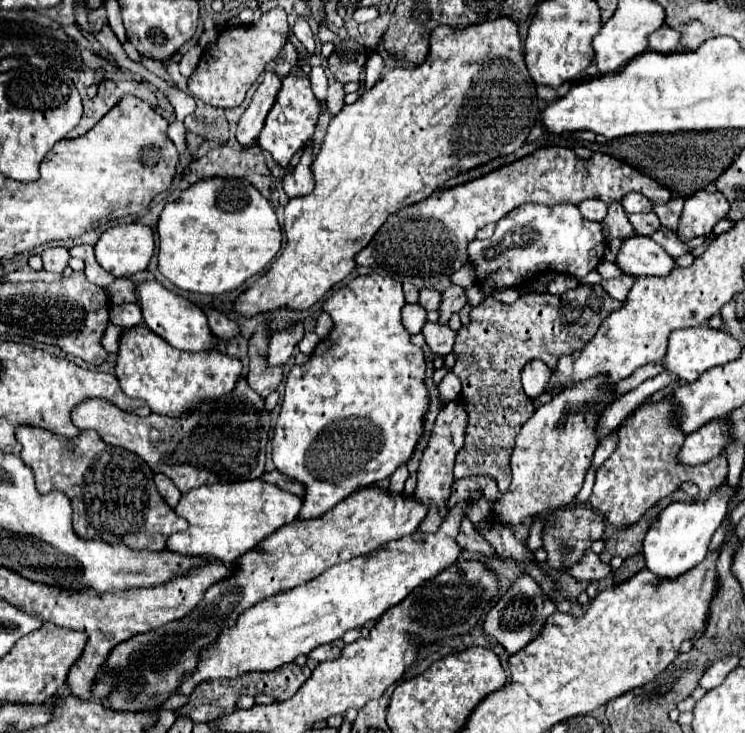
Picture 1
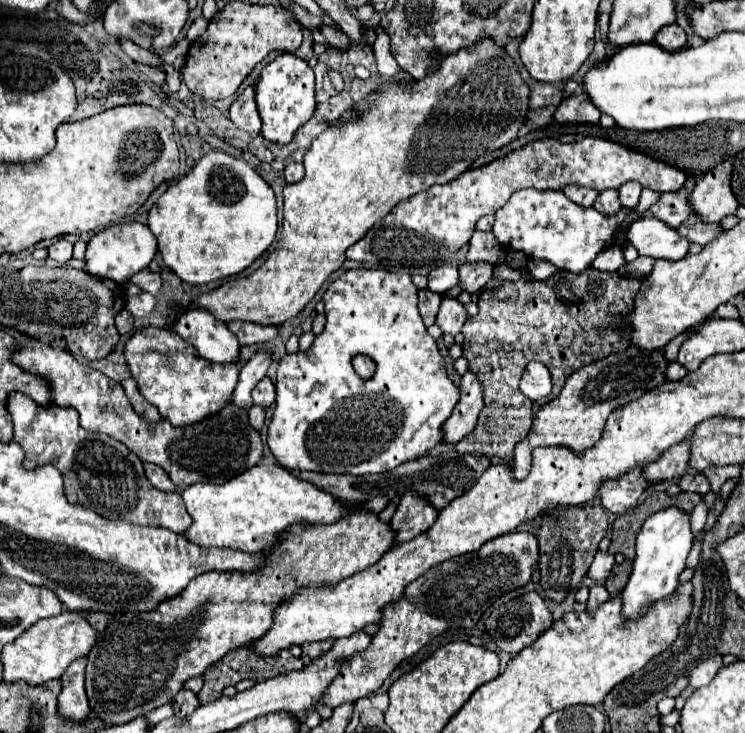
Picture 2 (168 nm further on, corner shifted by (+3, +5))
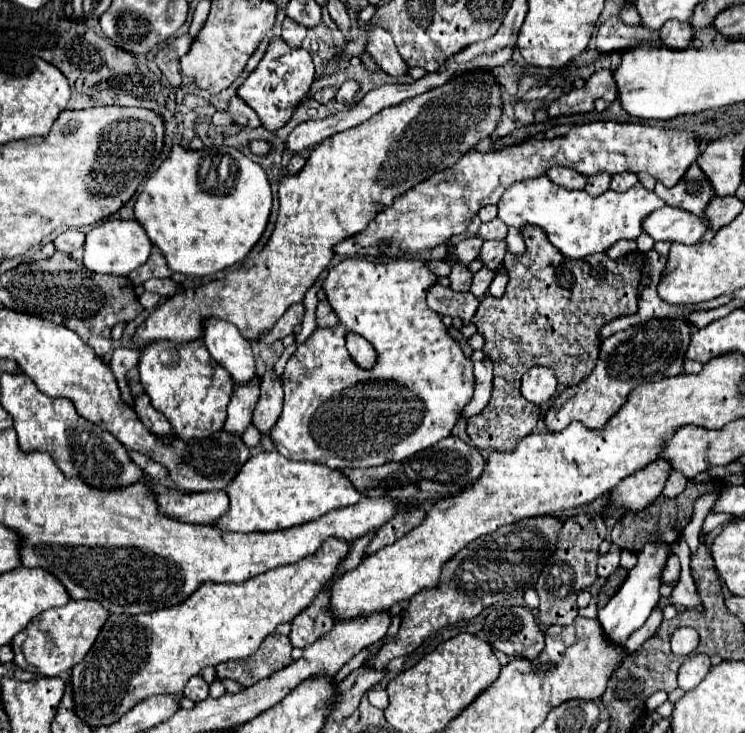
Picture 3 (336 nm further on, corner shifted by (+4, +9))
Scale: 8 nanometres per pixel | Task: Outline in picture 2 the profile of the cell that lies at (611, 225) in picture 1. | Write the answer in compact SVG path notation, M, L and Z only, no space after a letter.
M604 189L598 193L596 201L594 201L594 209L604 213L604 215L614 215L620 209L620 199L618 199L618 191L616 189Z

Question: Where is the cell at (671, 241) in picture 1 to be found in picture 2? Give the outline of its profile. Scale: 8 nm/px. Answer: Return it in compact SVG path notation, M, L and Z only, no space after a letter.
M698 215L690 217L686 223L682 223L678 227L678 233L684 235L688 241L692 243L700 243L700 245L706 245L710 243L712 239L718 237L718 233L722 233L722 227L720 223L714 223L714 225L706 225Z

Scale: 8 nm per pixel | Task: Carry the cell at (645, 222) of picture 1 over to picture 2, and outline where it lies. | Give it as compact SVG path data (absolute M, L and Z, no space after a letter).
M690 175L682 189L674 191L674 193L662 193L660 199L658 199L658 203L654 203L650 207L650 213L654 217L666 221L666 225L678 227L690 215L694 215L694 209L690 209L690 199L688 199L690 193L692 193L692 189L694 189L694 177Z

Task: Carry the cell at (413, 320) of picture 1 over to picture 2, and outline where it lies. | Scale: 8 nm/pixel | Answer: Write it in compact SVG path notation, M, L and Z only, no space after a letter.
M420 289L418 291L418 297L420 297L420 315L424 319L424 323L430 327L436 323L436 315L438 315L438 309L440 309L440 301L442 301L442 295L438 293L430 293L430 289Z

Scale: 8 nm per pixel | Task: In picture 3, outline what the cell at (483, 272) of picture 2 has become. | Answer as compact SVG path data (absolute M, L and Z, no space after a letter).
M485 241L477 259L483 263L483 267L487 267L487 269L493 271L503 261L505 249L507 249L505 241Z

